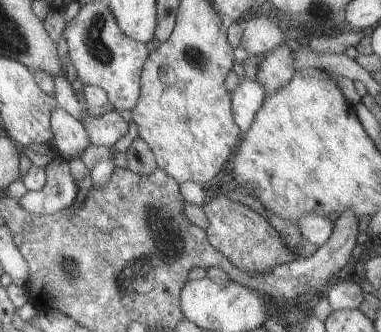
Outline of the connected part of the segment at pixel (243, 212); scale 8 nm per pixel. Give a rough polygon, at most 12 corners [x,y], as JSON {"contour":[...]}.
{"contour":[[213,194],[208,242],[240,270],[297,258],[255,210]]}

